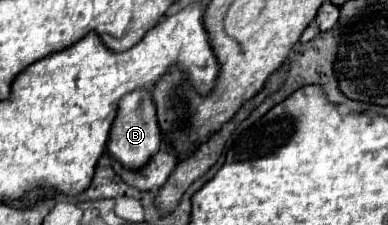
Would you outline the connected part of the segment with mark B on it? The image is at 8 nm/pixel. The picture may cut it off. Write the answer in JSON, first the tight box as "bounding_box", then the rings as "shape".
{"bounding_box":[107,90,163,170],"shape":[[[135,90],[135,92],[127,94],[127,98],[123,98],[119,102],[119,112],[117,112],[117,120],[113,124],[113,130],[111,130],[107,154],[111,158],[115,158],[123,168],[127,168],[127,170],[137,168],[139,170],[161,148],[161,142],[163,142],[161,130],[157,124],[155,104],[153,104],[151,96],[145,90]]]}

